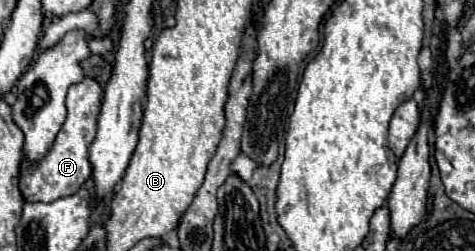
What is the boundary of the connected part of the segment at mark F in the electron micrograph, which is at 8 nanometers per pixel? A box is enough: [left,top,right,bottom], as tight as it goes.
[20,79,102,203]

